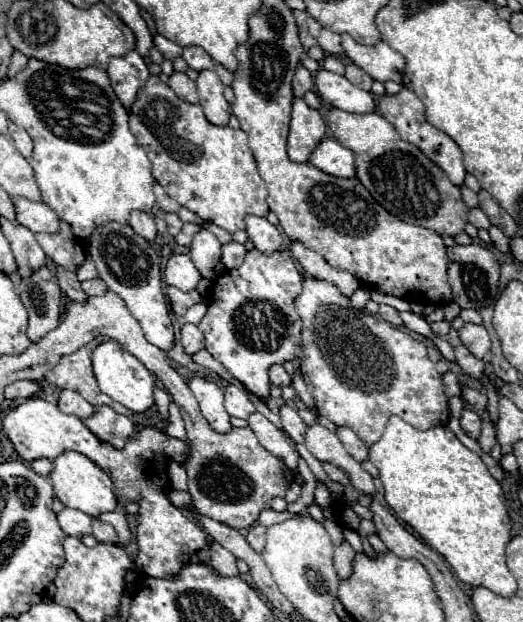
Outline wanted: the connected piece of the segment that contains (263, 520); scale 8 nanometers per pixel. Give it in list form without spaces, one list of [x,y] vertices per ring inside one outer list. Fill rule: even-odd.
[[[264,510],[264,512],[260,512],[260,518],[258,518],[258,522],[262,524],[262,526],[272,526],[272,524],[276,524],[276,522],[282,522],[282,520],[286,520],[286,518],[290,518],[290,516],[294,516],[294,514],[290,514],[290,512],[274,512],[274,510]]]

